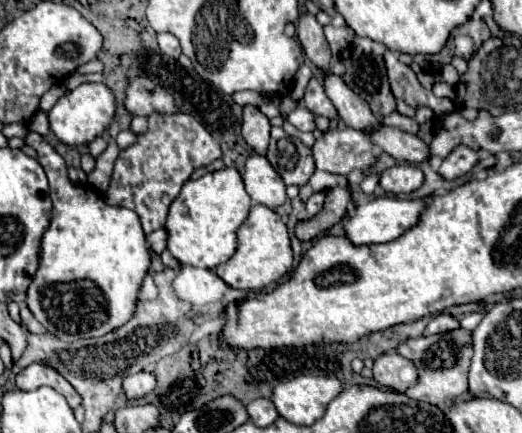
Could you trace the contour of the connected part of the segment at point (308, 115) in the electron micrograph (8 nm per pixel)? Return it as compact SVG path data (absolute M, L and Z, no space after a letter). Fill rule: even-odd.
M298 106L296 110L292 110L292 112L288 114L288 120L290 120L300 132L314 132L314 130L316 130L314 114L312 114L306 106Z

